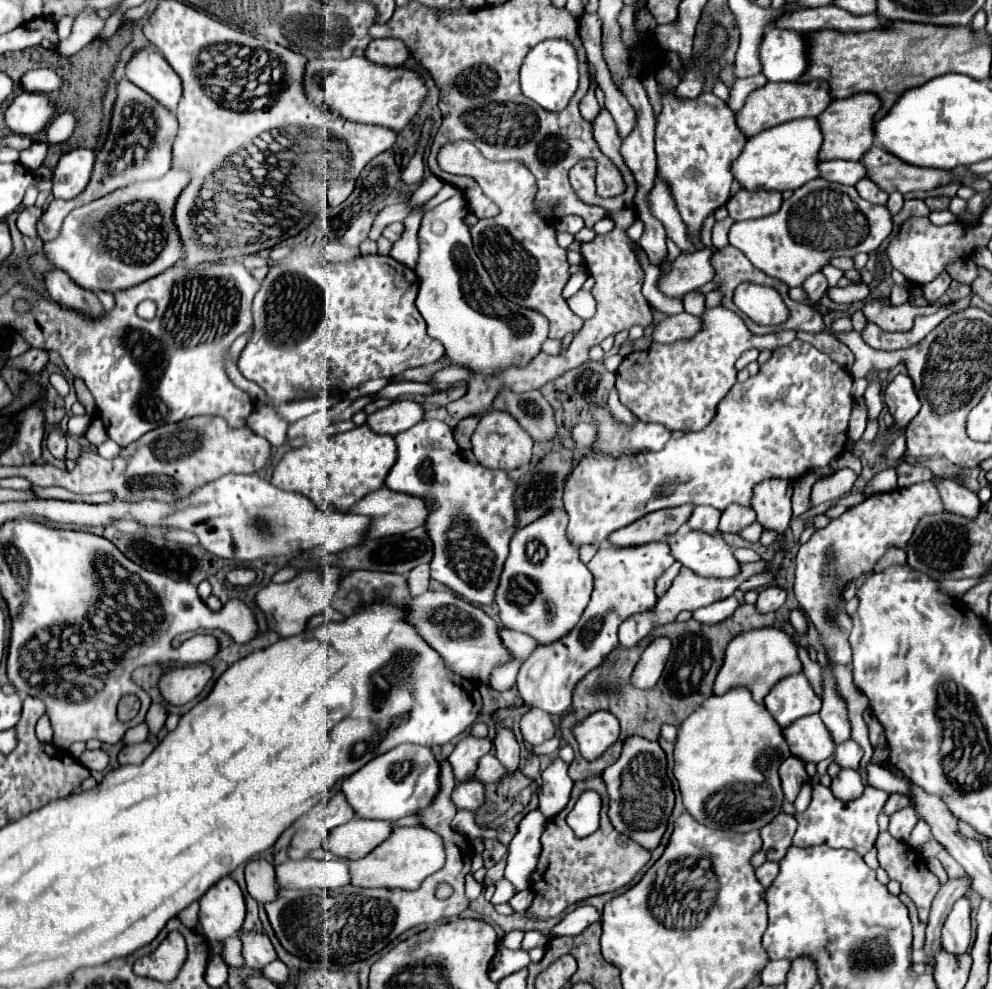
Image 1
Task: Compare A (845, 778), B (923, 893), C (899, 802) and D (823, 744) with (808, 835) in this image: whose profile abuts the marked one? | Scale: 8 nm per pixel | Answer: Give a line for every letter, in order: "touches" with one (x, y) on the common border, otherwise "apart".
A: touches (844, 800)
B: touches (875, 839)
C: touches (886, 802)
D: apart

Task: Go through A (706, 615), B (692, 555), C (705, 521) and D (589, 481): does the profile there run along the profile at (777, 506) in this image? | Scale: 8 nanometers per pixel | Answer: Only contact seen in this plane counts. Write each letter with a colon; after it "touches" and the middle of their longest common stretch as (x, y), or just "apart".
A: apart
B: apart
C: apart
D: touches (764, 480)

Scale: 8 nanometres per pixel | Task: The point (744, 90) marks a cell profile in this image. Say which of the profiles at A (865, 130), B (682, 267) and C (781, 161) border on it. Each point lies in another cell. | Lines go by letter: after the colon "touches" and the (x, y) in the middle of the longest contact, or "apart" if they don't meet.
A: apart
B: apart
C: apart

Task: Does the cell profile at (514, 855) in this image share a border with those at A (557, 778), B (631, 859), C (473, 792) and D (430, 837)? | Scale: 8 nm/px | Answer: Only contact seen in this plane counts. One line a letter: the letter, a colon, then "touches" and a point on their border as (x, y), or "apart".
A: touches (543, 813)
B: touches (539, 854)
C: apart
D: apart

